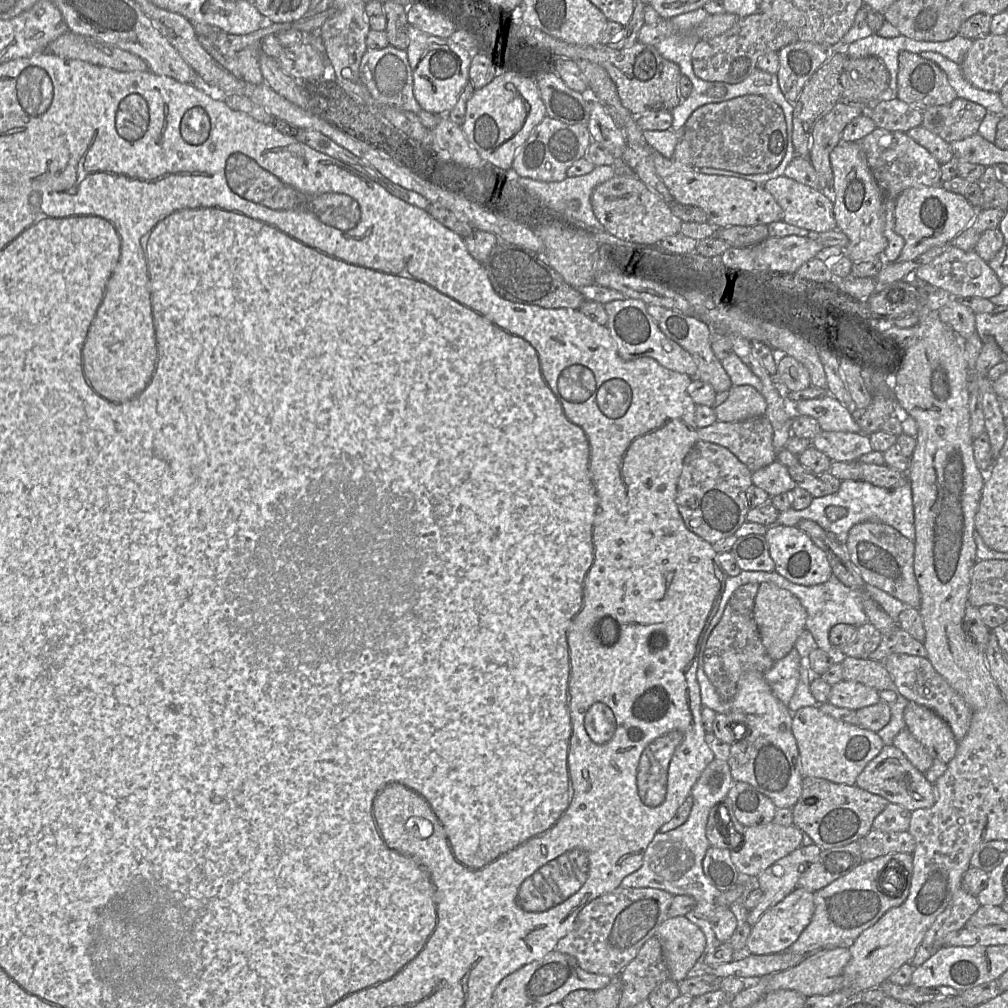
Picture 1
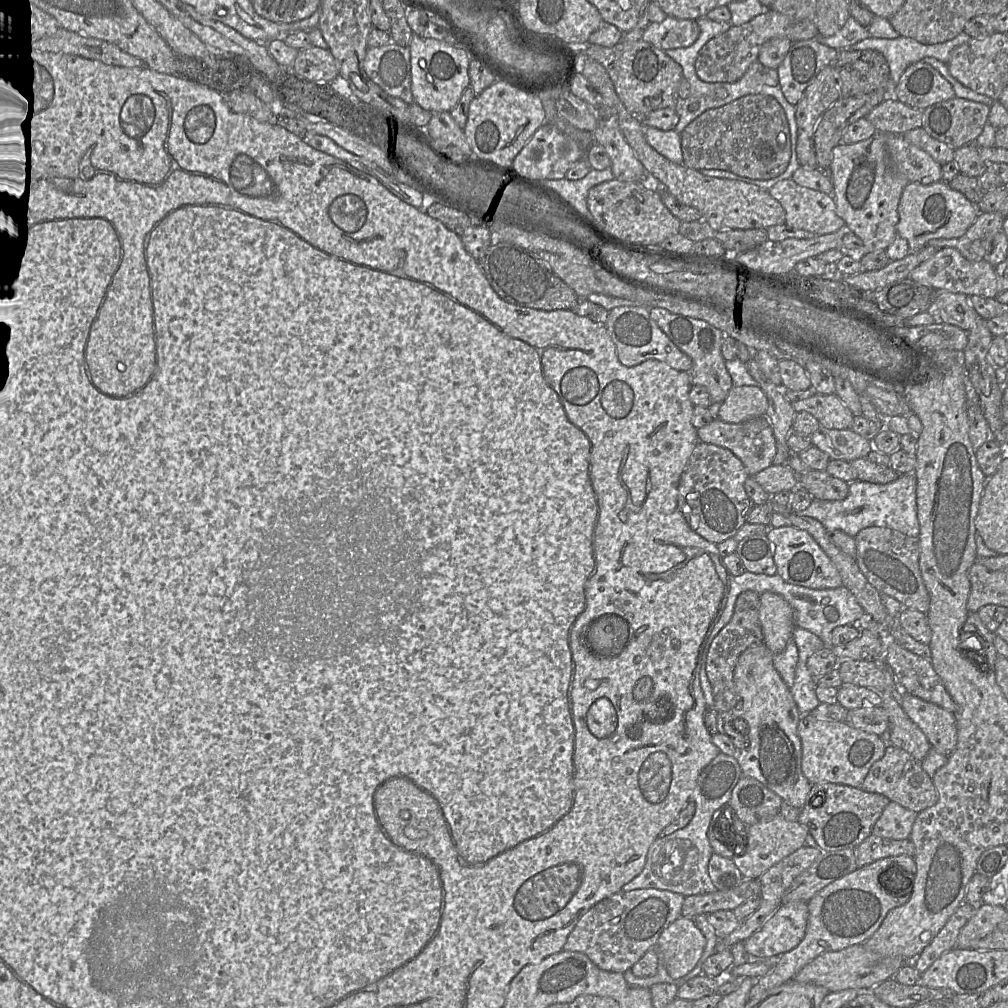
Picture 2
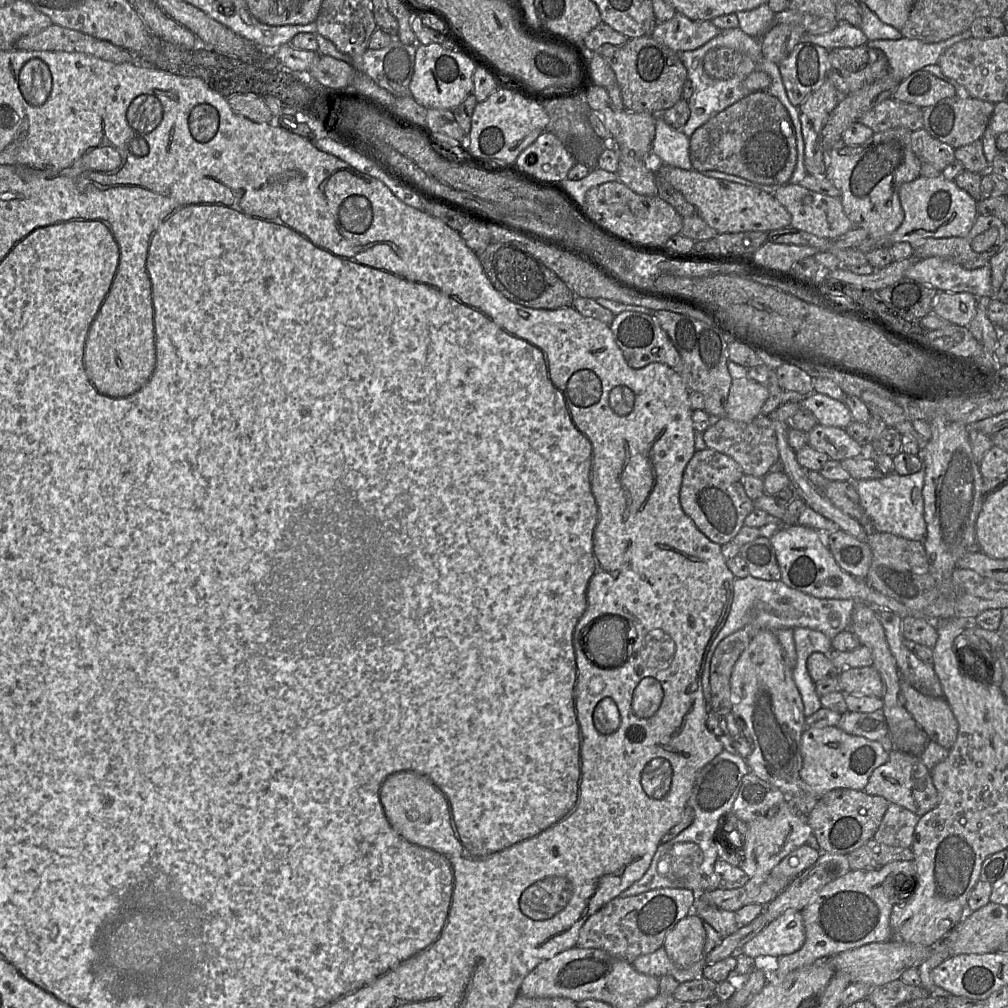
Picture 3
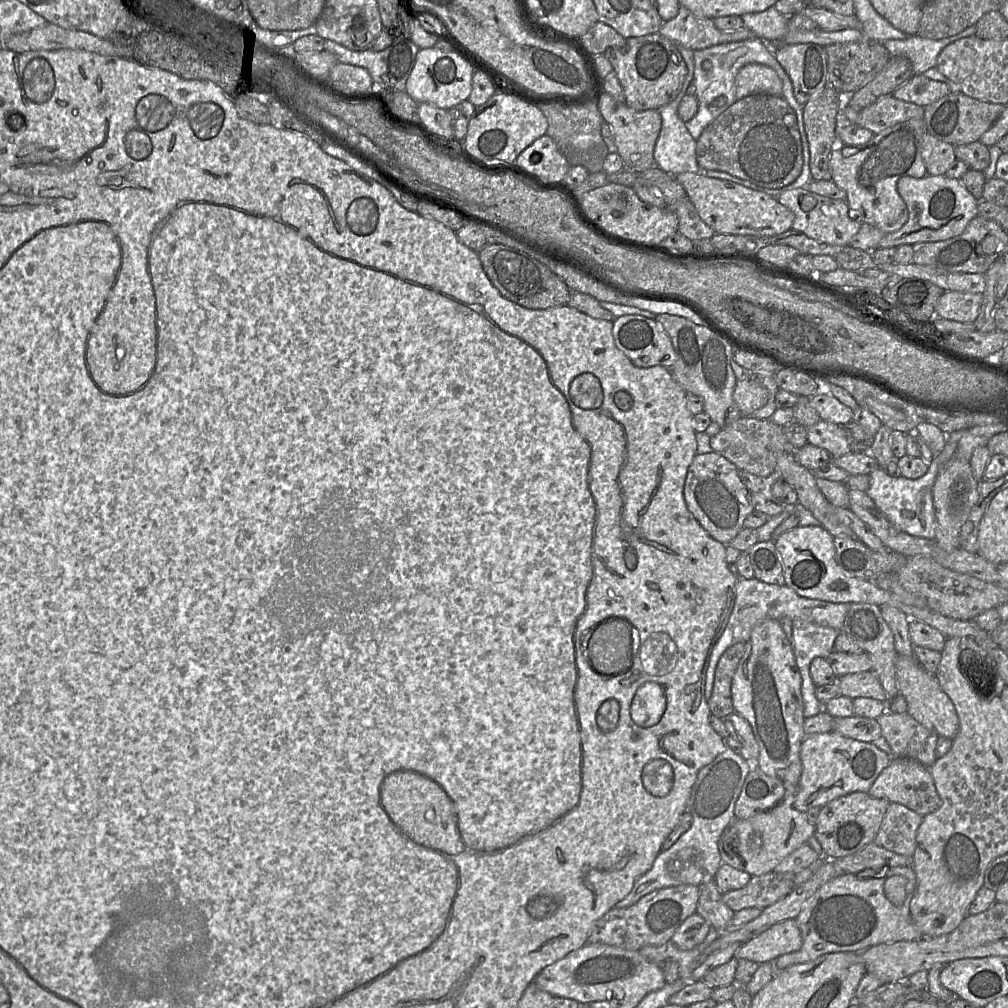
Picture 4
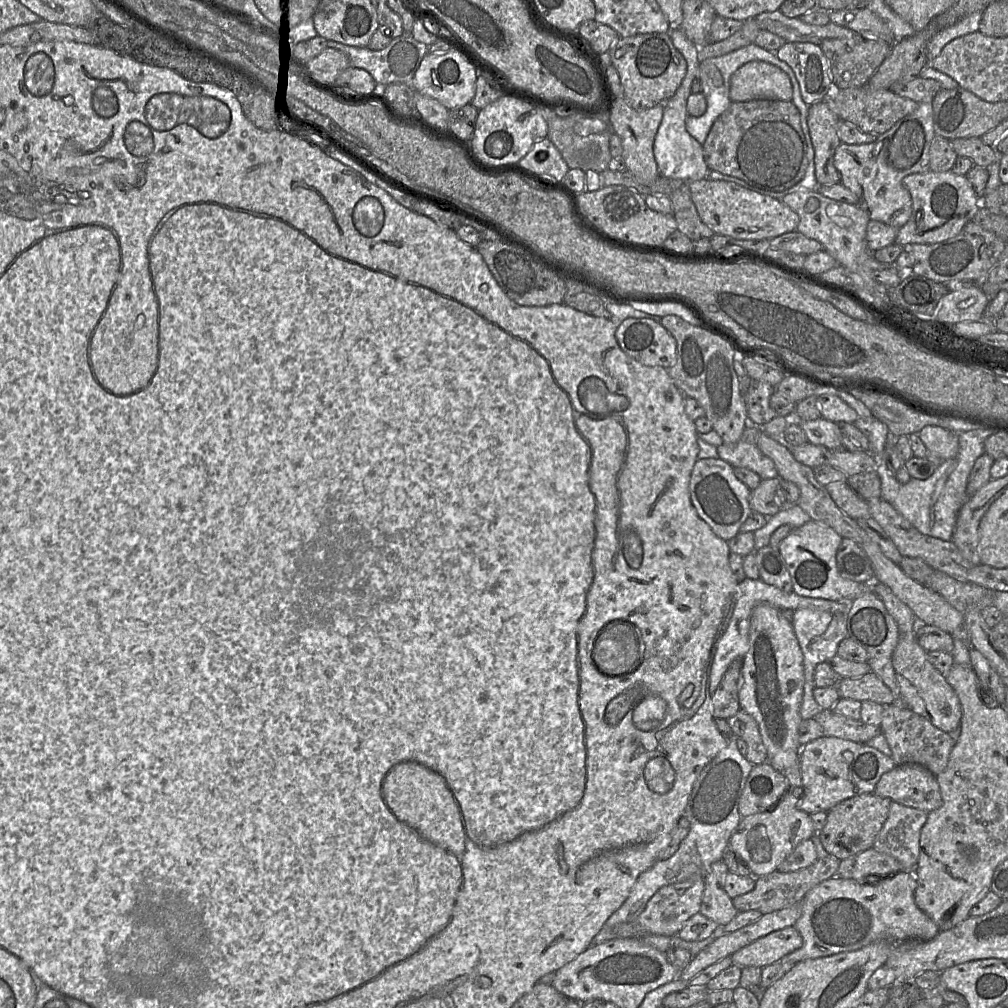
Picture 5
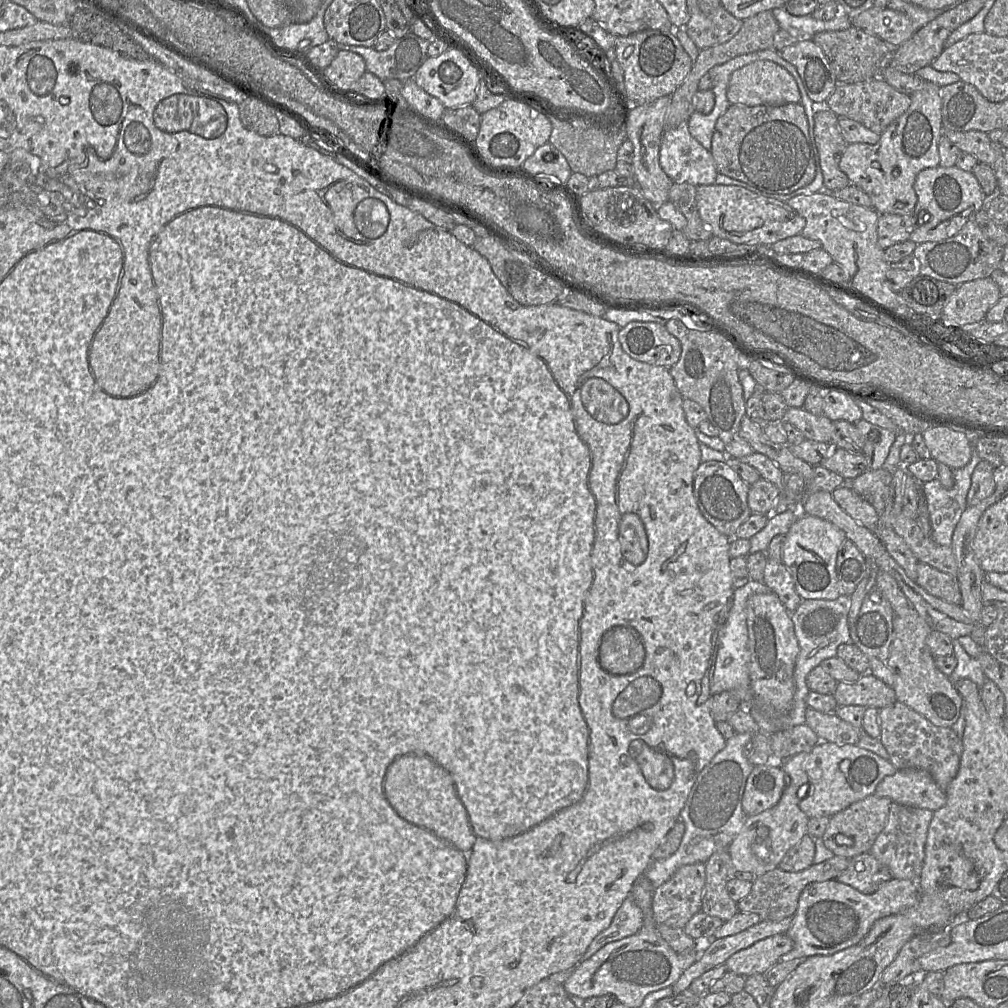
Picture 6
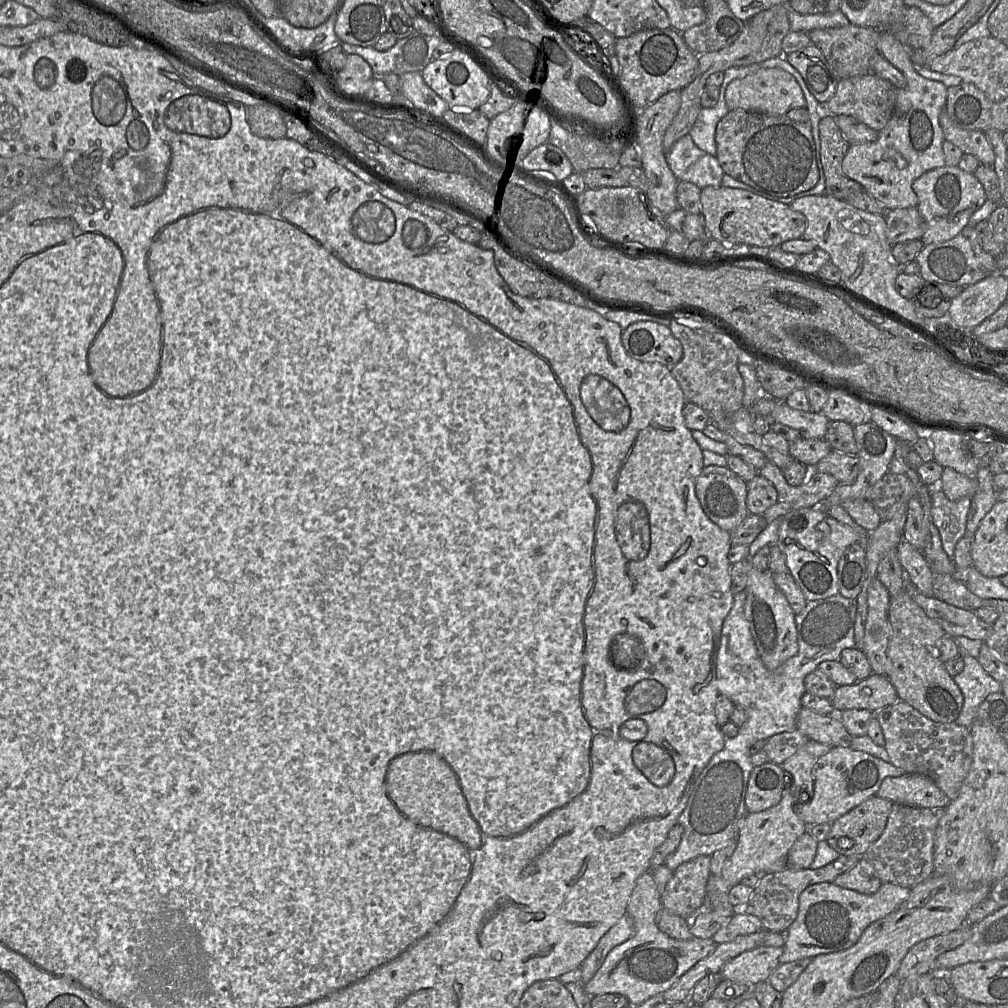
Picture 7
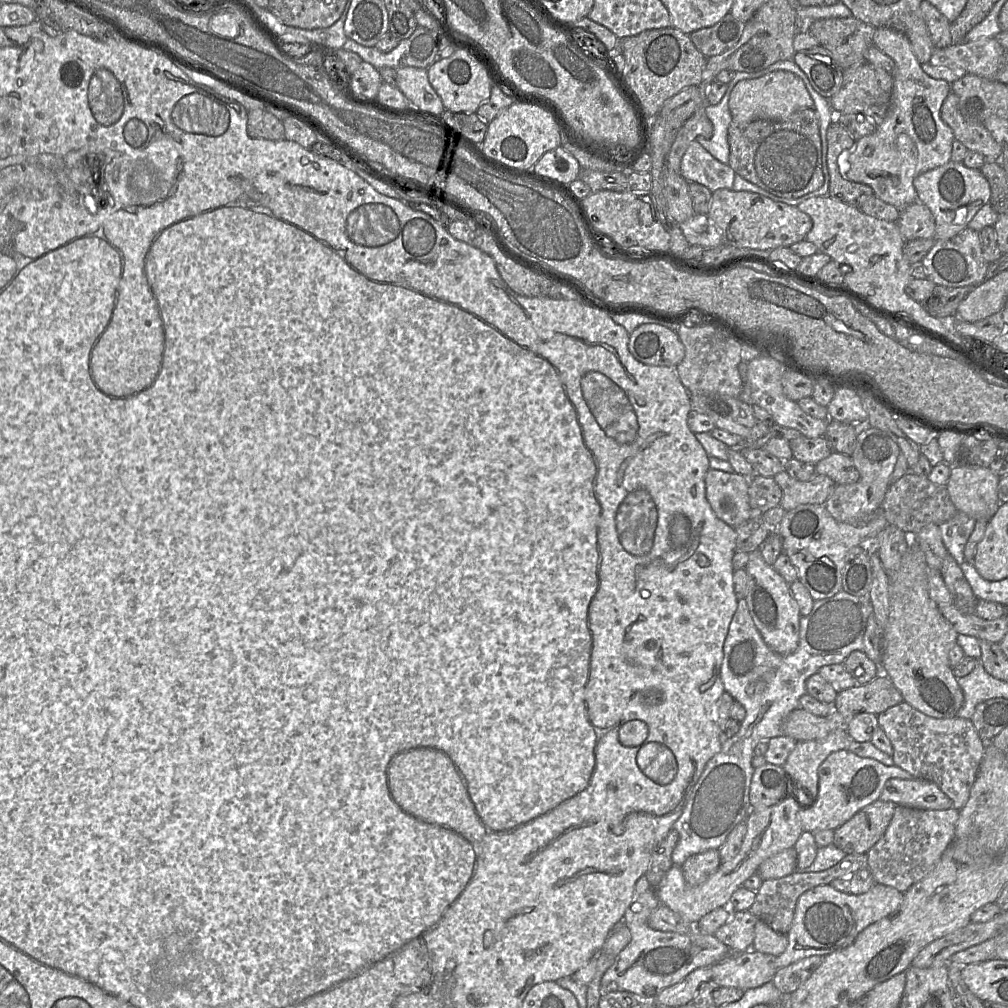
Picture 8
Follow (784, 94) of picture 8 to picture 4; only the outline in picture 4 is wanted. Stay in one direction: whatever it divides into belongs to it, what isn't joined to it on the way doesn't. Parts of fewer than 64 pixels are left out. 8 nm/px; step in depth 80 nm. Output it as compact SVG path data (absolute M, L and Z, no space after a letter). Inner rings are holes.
M747 64L735 77L736 100L755 94L781 96L782 90L783 83L778 74L762 64Z

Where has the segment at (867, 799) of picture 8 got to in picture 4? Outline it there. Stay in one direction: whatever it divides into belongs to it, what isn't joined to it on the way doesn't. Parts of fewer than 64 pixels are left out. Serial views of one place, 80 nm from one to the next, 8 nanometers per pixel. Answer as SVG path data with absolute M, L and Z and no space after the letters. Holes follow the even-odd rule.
M835 731L805 736L800 759L802 772L793 806L804 813L854 792L868 793L876 778L891 762L891 756L873 743L854 740Z

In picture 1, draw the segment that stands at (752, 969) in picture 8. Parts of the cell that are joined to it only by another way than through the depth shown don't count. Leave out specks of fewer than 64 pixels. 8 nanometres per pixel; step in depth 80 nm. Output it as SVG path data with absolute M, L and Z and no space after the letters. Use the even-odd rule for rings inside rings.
M796 887L783 900L767 910L752 926L746 942L746 949L749 953L756 955L786 951L810 923L814 910L814 893Z

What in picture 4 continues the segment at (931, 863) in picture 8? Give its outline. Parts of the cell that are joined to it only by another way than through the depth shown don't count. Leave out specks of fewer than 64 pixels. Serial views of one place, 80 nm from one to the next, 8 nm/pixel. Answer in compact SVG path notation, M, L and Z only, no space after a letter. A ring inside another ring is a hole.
M890 803L874 843L891 852L912 857L922 820L923 816L909 808Z

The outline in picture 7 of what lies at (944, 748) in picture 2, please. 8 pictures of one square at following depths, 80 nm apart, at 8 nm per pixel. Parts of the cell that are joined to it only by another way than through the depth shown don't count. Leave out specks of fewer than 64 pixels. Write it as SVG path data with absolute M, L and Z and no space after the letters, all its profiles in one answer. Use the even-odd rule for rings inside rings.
M906 591L890 597L888 620L891 636L887 649L886 677L894 686L899 700L906 702L928 719L938 723L951 723L957 719L963 695L939 658L939 642L946 635L941 625L929 618Z

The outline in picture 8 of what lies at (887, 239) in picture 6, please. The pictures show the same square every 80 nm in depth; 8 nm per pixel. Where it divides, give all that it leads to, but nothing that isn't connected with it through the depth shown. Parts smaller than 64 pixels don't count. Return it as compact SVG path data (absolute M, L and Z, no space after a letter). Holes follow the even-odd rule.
M919 201L901 209L896 224L906 241L930 239L935 235L935 219L931 211Z

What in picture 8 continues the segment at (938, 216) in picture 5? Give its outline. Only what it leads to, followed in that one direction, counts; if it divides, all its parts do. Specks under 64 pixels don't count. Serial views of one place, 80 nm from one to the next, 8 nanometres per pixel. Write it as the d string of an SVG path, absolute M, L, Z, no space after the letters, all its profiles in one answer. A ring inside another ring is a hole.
M951 160L940 167L920 174L914 179L913 185L916 189L918 200L924 204L935 219L934 239L950 239L968 227L969 222L975 214L986 204L990 203L990 186L987 179L982 175L980 169L970 169L963 163Z

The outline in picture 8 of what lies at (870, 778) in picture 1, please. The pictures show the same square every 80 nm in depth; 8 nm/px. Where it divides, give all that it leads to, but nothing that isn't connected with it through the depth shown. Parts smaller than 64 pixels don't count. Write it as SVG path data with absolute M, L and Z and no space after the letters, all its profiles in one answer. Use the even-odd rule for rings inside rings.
M918 778L889 779L883 787L880 800L919 809L953 809L952 800L936 784Z

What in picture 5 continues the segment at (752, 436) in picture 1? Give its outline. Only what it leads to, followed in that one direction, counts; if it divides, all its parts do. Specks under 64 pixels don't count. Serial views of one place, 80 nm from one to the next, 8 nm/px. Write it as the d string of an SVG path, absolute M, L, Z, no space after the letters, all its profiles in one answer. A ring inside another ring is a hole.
M739 440L735 444L717 447L718 457L728 462L733 468L742 467L757 473L762 480L778 477L773 461L764 455L756 444Z

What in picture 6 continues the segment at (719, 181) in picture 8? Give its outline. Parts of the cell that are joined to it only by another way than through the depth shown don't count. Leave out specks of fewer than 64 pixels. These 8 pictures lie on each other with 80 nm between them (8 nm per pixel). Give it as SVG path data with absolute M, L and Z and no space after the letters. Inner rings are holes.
M688 122L664 131L659 162L674 183L716 184L718 170L714 158L689 132Z

